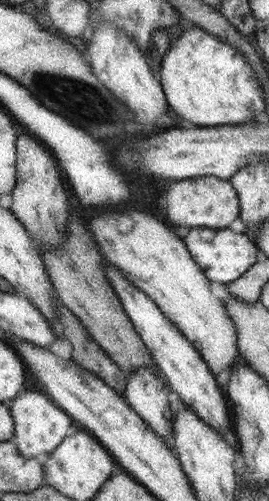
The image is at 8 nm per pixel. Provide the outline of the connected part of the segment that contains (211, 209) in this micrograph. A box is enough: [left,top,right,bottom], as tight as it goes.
[162,177,242,229]

